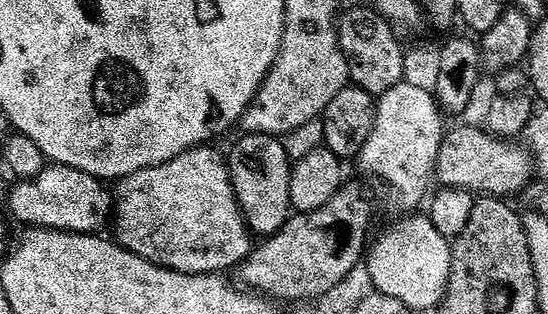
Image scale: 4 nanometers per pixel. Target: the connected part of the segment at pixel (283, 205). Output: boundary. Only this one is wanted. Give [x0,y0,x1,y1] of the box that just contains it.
[227,133,293,237]

